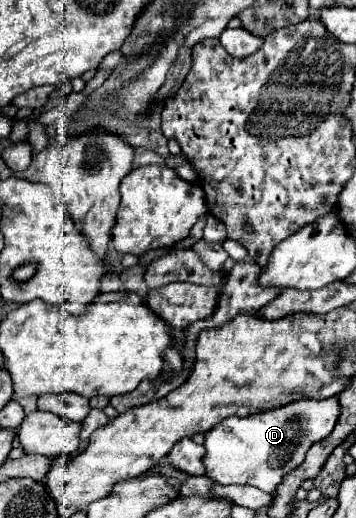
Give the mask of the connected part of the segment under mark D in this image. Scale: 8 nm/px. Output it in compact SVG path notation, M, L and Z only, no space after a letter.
M330 397L330 399L320 399L320 401L302 399L302 401L292 403L292 407L284 405L284 407L262 411L262 413L248 415L248 417L228 417L206 433L206 441L204 441L206 475L220 485L252 485L266 493L272 493L276 491L282 477L304 461L308 445L322 441L332 431L338 415L340 415L340 403L336 397Z

